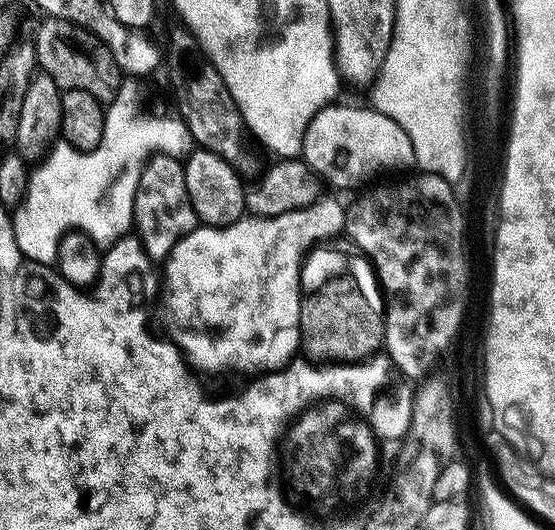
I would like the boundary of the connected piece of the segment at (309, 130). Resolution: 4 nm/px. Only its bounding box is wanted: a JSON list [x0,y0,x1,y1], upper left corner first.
[301,102,415,188]

